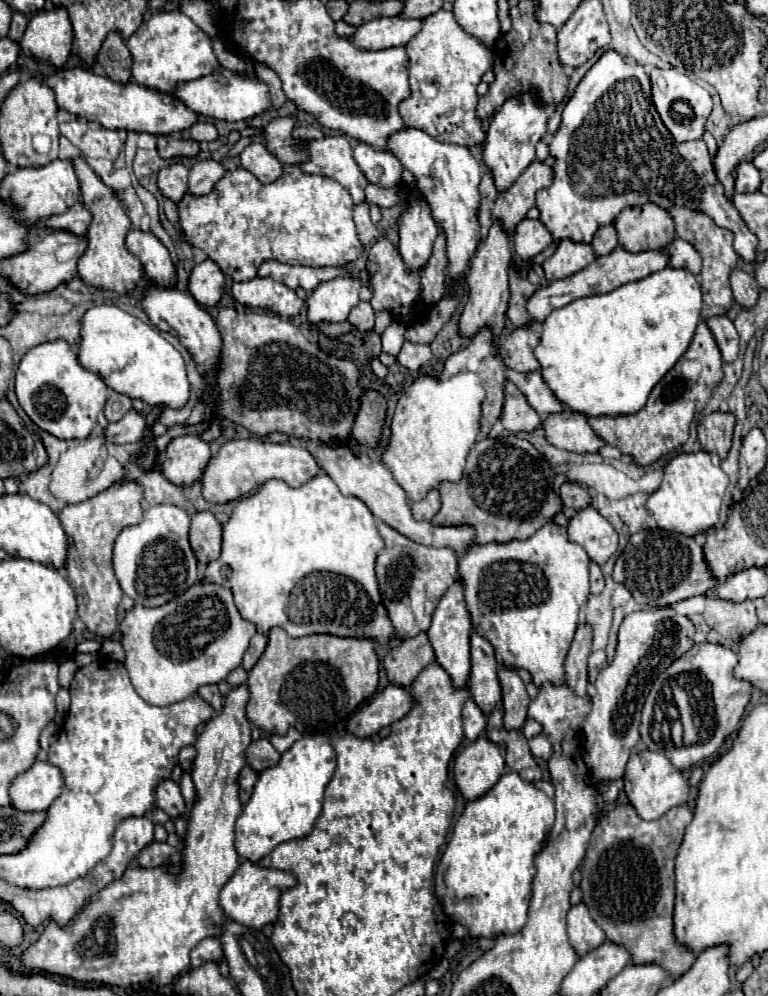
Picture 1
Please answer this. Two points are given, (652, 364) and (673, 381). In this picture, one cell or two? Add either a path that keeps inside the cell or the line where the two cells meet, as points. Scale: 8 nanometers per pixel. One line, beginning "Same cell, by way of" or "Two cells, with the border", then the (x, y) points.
Two cells, with the border (627, 414), (637, 413), (637, 411), (643, 409), (653, 387), (663, 379), (669, 369), (675, 366), (675, 363), (679, 361), (689, 348), (696, 329)

